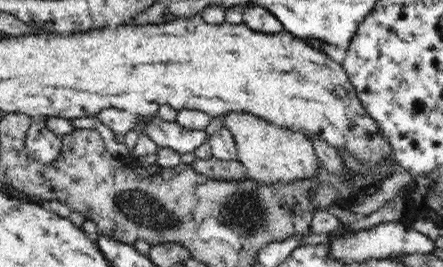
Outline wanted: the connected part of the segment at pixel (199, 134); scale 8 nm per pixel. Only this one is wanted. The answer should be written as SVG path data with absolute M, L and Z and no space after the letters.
M158 113L145 121L138 130L147 134L151 140L156 142L158 147L169 147L179 151L179 154L193 153L195 148L199 148L208 140L204 130L187 130L178 125L177 121L163 120Z

